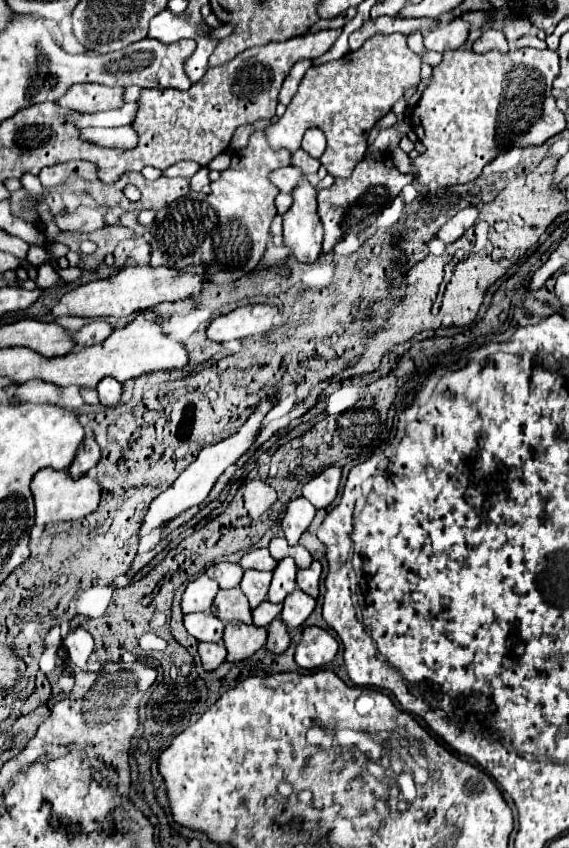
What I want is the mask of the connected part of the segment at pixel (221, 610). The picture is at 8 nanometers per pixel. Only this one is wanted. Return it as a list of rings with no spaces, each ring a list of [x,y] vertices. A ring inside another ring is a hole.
[[[240,587],[220,589],[216,595],[216,601],[212,605],[212,613],[216,617],[220,617],[224,623],[228,623],[228,621],[252,623],[252,609]]]

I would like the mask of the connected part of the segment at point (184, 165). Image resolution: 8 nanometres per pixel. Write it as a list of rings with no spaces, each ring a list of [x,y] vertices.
[[[178,161],[178,163],[170,165],[168,169],[164,169],[164,175],[168,175],[168,177],[182,177],[184,175],[190,179],[198,169],[200,169],[200,165],[194,161]]]

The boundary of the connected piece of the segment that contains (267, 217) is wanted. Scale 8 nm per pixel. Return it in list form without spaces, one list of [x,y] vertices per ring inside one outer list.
[[[256,131],[250,137],[248,147],[234,153],[230,167],[212,183],[208,195],[192,191],[156,213],[154,225],[150,227],[150,265],[168,269],[202,265],[204,281],[214,285],[228,285],[250,275],[268,247],[270,225],[276,217],[274,199],[278,187],[268,175],[288,163],[290,153],[284,149],[272,151],[264,141],[264,131]]]

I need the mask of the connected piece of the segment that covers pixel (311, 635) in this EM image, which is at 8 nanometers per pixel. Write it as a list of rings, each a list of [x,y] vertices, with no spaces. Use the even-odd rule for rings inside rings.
[[[306,627],[296,647],[296,663],[302,669],[320,669],[338,653],[338,641],[322,627]]]

